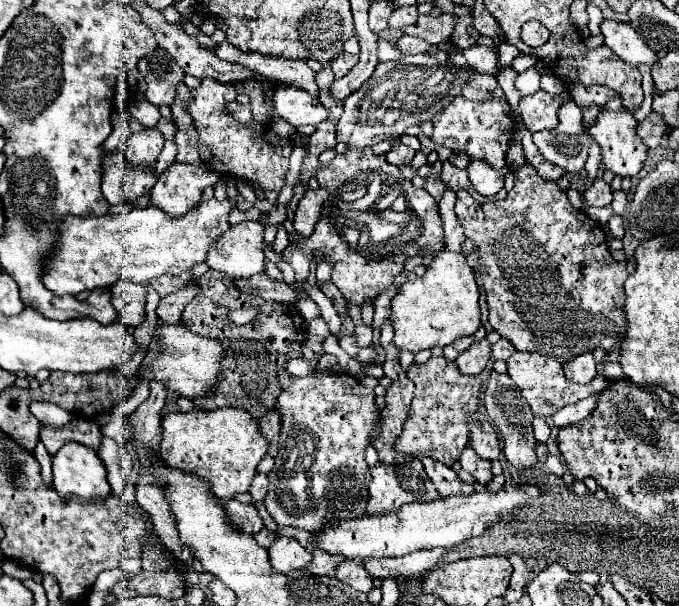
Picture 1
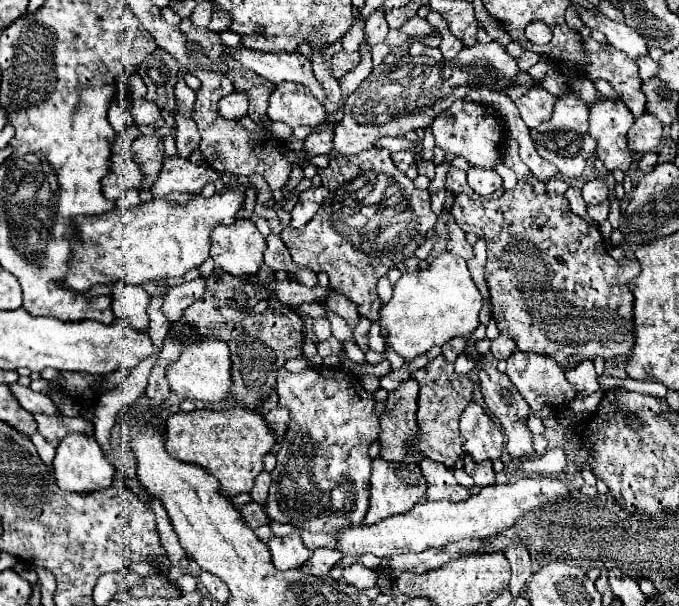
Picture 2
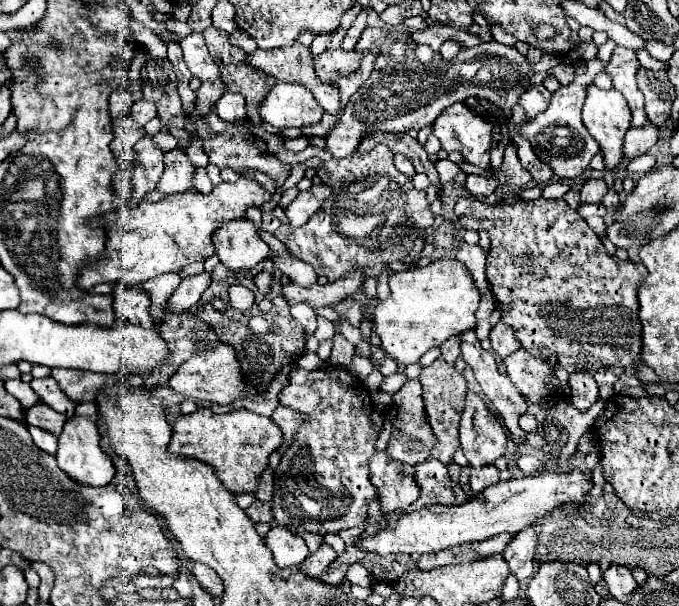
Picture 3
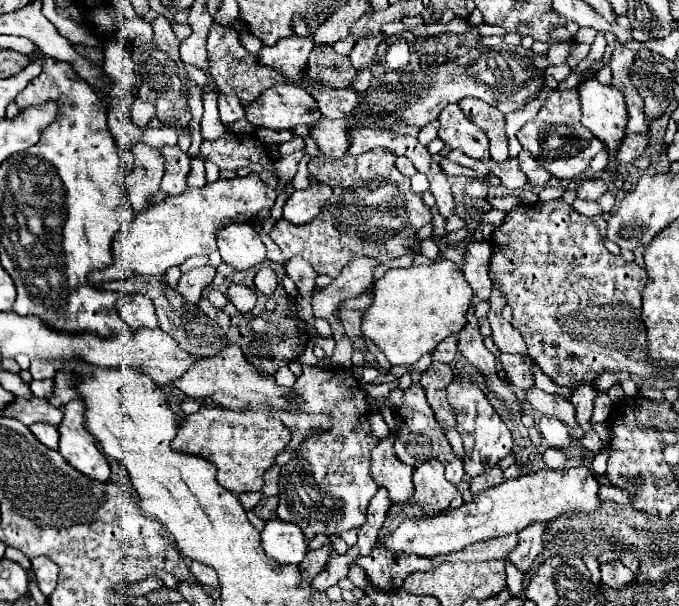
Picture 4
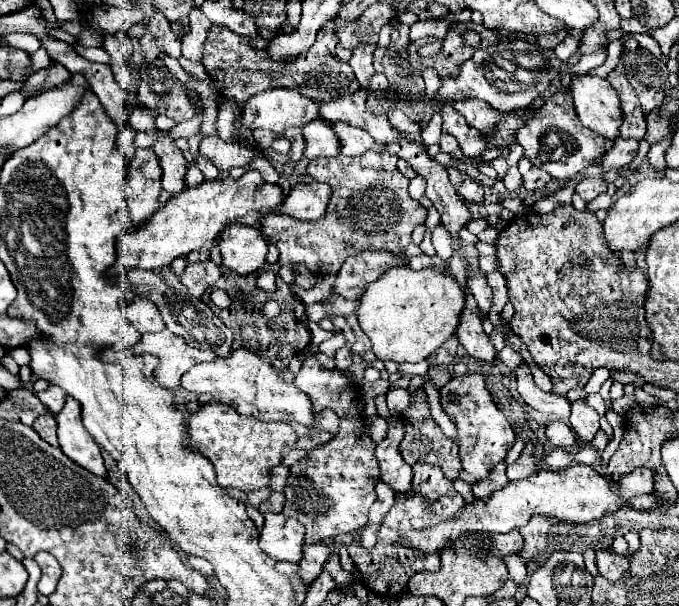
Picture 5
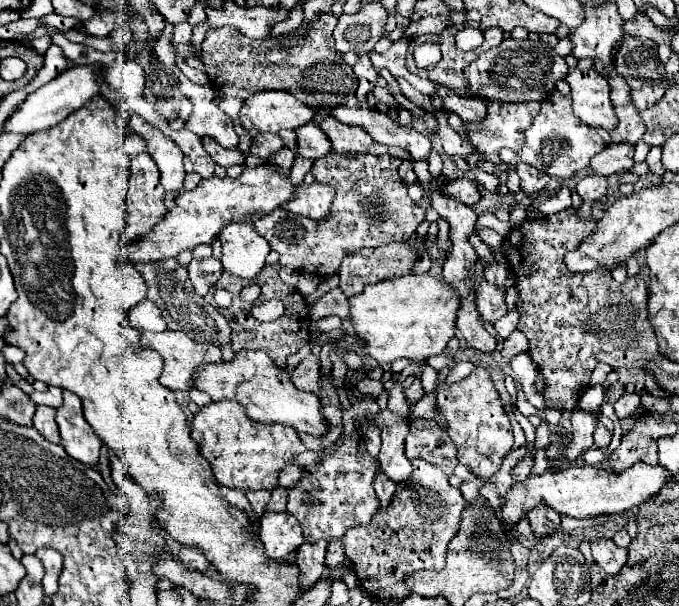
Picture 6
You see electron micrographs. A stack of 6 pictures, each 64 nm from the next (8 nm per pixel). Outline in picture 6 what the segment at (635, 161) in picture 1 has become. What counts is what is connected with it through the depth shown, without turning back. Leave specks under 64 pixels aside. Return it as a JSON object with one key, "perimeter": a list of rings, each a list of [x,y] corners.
{"perimeter":[[[572,68],[566,76],[566,82],[570,84],[570,96],[574,114],[592,128],[604,128],[612,130],[616,128],[618,120],[614,114],[614,106],[610,100],[610,88],[606,78],[590,70],[578,70]]]}

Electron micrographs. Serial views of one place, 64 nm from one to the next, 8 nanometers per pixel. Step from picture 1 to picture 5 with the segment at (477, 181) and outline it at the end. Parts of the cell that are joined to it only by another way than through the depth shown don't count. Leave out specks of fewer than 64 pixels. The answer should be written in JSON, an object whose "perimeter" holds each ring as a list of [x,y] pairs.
{"perimeter":[[[474,180],[462,182],[460,188],[458,188],[458,194],[460,194],[462,198],[474,202],[474,204],[480,204],[480,202],[484,200],[484,190],[482,190],[482,186],[480,186],[478,182],[474,182]]]}

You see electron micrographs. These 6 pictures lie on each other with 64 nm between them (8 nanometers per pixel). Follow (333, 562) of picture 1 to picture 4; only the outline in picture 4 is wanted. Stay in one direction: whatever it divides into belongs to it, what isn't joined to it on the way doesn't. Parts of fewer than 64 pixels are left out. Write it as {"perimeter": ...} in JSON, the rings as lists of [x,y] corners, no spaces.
{"perimeter":[[[326,544],[326,546],[322,546],[320,550],[310,550],[310,552],[306,552],[306,558],[300,562],[300,574],[306,578],[306,580],[312,580],[316,574],[320,574],[322,570],[324,570],[324,566],[326,566],[326,562],[328,562],[328,558],[330,558],[330,552],[332,552],[332,546],[330,544]]]}

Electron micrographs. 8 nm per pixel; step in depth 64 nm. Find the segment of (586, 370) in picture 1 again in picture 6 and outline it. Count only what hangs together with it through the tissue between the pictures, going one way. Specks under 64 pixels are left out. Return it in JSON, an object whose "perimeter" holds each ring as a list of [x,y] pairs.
{"perimeter":[[[582,408],[572,410],[572,436],[568,442],[568,450],[564,452],[564,456],[570,462],[582,456],[588,448],[594,448],[592,434],[596,430],[596,422],[598,422],[598,416],[594,412],[582,410]]]}

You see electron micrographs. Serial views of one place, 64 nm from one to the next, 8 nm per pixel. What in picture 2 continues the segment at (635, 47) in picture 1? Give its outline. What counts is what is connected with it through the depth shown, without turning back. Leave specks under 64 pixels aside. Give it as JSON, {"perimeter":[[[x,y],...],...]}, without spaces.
{"perimeter":[[[586,8],[580,10],[580,16],[582,16],[582,20],[586,22],[588,28],[600,30],[606,36],[608,44],[614,46],[616,50],[624,52],[628,58],[638,60],[642,56],[648,56],[648,46],[644,44],[644,38],[640,34],[636,34],[624,22],[614,22],[614,20],[602,16],[602,14],[600,16],[592,16]]]}

